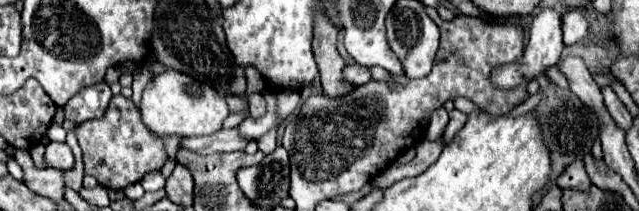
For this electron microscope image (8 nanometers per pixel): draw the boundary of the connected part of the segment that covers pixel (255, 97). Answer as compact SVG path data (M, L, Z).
M260 91L250 93L250 95L246 97L246 101L248 101L248 105L250 105L250 117L258 117L258 115L262 115L262 111L266 111L266 109L264 109L264 107L266 107L266 101L264 101L264 97L262 97Z

